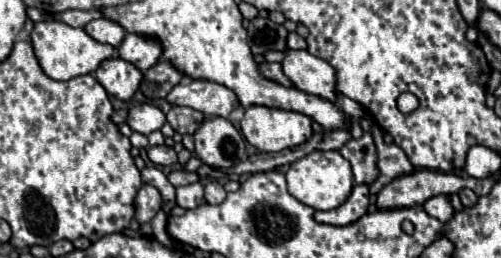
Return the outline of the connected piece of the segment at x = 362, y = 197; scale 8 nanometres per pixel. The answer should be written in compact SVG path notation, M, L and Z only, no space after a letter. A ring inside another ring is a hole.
M355 185L351 195L343 205L331 211L315 211L315 221L317 223L327 223L327 225L349 225L363 217L369 207L369 185Z

